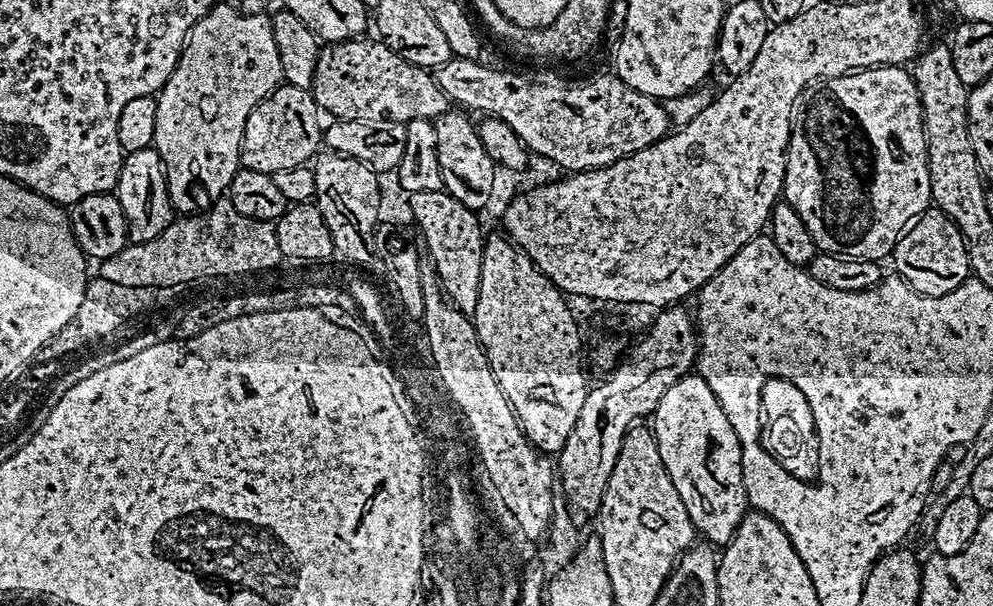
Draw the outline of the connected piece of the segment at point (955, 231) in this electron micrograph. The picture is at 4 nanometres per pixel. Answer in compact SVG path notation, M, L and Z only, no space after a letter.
M929 210L919 217L896 241L892 250L891 263L896 263L895 271L908 287L924 296L941 296L950 290L954 290L962 281L969 279L970 269L968 266L968 248L964 245L964 235L960 233L956 223L949 220L939 210Z

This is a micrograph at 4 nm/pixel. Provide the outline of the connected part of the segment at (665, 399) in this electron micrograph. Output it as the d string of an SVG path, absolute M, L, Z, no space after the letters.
M698 374L681 376L678 382L674 382L674 386L666 390L666 394L662 394L656 411L651 413L650 427L652 435L656 437L658 454L662 458L666 474L670 474L670 482L674 482L678 498L682 498L686 506L686 514L693 529L699 535L701 532L705 536L701 537L713 545L727 544L736 531L736 525L740 523L740 517L746 512L744 469L740 436L735 432L737 429L734 424L726 418L724 406L718 402L714 390L710 390L710 386Z

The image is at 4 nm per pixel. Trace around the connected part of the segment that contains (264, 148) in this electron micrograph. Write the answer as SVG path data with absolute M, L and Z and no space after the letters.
M284 82L270 96L262 99L246 116L244 126L242 128L242 160L250 168L251 171L260 174L271 174L280 169L297 166L301 162L309 161L308 159L314 152L310 146L310 134L316 126L316 114L318 107L314 101L314 97L309 91L304 91L298 87L299 85Z

